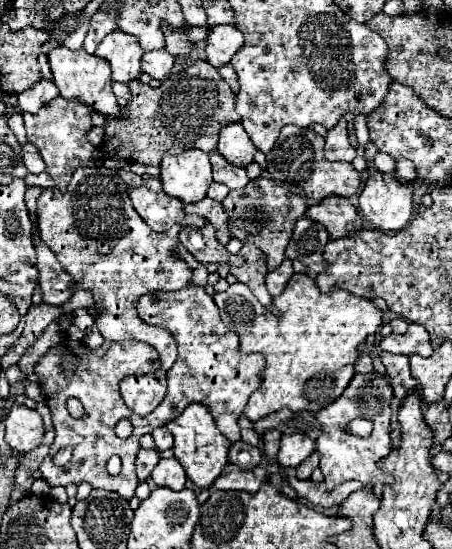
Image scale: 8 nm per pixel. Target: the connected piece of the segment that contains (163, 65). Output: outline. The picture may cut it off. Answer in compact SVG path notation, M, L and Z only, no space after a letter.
M159 49L159 51L147 51L141 59L141 69L143 73L147 73L151 79L159 79L163 81L167 77L167 73L173 67L173 55L167 55L167 51Z

